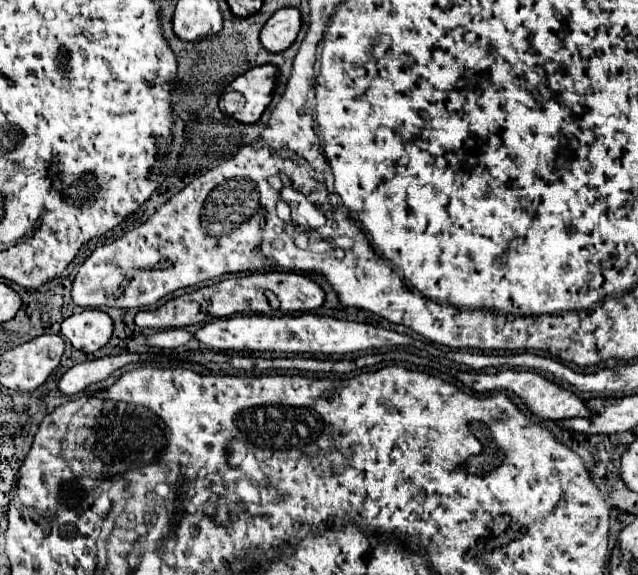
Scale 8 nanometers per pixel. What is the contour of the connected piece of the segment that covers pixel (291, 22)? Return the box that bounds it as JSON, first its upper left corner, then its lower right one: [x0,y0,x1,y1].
[260,7,300,53]

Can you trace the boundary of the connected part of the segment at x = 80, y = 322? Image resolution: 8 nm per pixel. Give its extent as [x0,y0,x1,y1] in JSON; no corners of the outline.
[60,309,112,353]

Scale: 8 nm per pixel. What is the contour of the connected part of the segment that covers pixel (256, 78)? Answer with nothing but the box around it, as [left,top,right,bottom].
[226,65,276,123]

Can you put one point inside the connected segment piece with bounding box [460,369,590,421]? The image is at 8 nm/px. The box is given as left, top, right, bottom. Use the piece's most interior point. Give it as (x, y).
(544, 399)

